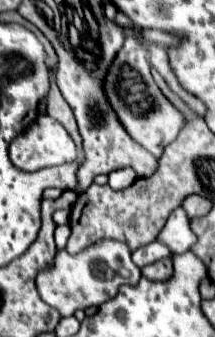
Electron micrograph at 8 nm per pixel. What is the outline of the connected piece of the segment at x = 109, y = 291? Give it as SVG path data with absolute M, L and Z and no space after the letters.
M103 239L77 255L69 255L67 251L57 251L55 265L39 273L37 289L47 305L55 307L61 313L61 317L69 317L77 309L103 305L105 301L117 295L121 285L137 285L139 279L141 279L141 269L133 263L129 247L119 241Z

